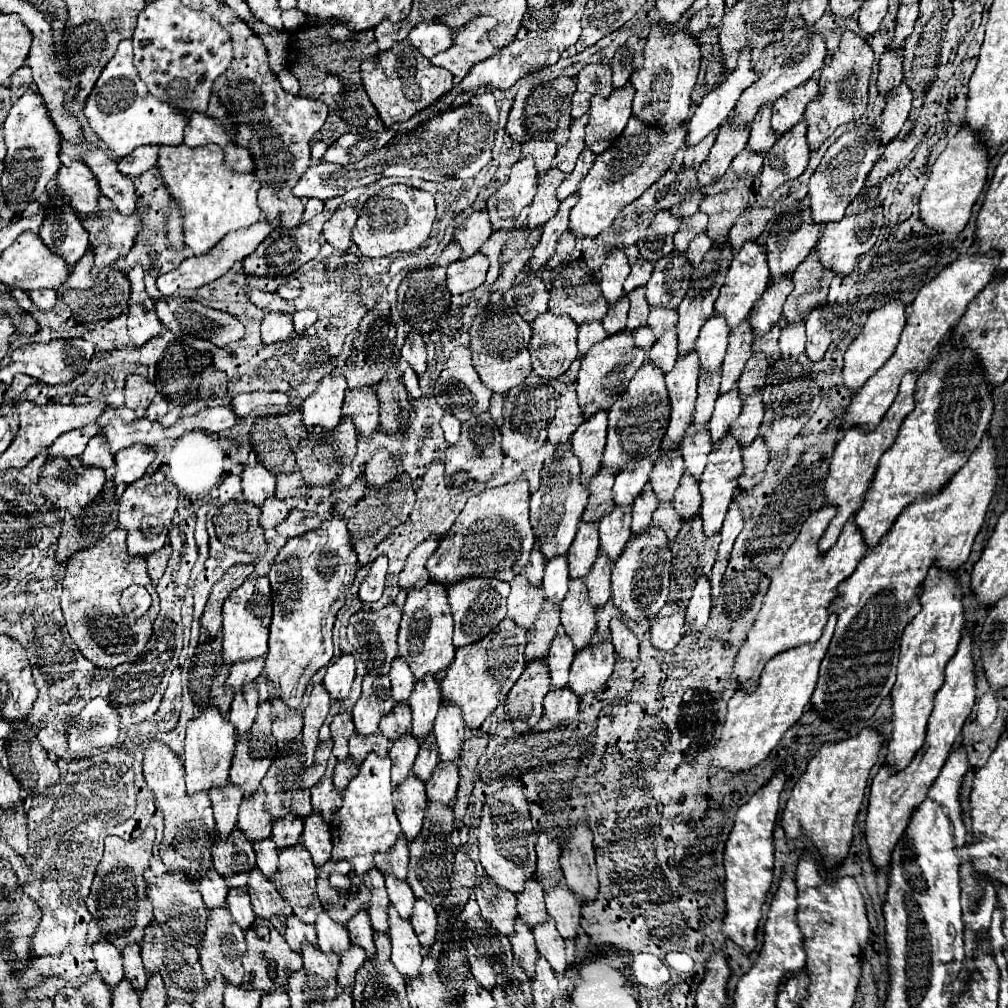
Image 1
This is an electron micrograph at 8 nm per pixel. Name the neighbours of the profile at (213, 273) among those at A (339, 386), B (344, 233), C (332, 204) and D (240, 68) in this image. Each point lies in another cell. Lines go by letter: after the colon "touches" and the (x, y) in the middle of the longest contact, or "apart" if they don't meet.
A: apart
B: apart
C: touches (259, 243)
D: touches (271, 222)

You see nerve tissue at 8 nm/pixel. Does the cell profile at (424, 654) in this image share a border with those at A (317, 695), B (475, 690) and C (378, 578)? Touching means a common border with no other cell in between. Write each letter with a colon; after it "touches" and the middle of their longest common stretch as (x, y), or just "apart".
A: apart
B: touches (453, 659)
C: apart

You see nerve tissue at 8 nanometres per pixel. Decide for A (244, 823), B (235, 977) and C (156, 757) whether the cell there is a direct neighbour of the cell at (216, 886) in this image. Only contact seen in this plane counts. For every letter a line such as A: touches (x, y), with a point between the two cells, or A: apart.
A: apart
B: touches (218, 908)
C: touches (205, 872)

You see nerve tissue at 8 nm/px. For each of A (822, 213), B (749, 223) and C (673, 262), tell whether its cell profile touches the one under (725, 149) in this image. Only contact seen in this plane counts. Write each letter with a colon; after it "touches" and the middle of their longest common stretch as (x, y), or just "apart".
A: apart
B: apart
C: apart

